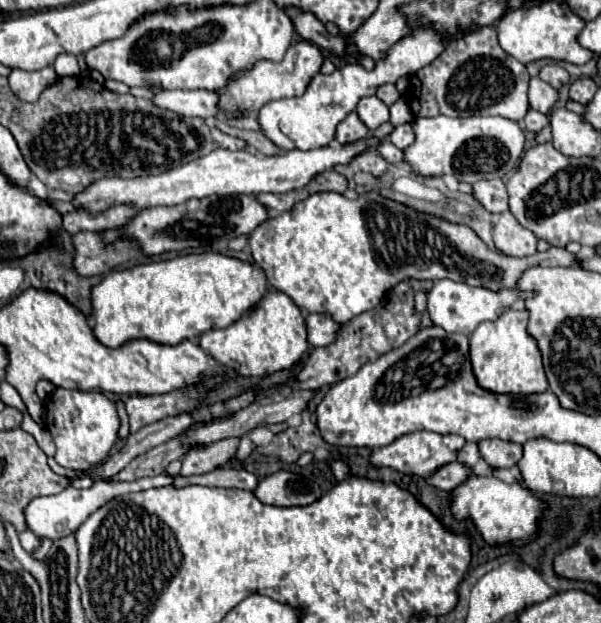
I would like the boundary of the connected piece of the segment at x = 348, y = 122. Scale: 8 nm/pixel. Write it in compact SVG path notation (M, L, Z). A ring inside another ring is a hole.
M351 112L345 120L339 122L337 132L335 132L335 140L339 144L351 144L357 140L363 140L369 136L369 130L365 130L365 126L361 126L361 120L357 118L355 112Z

